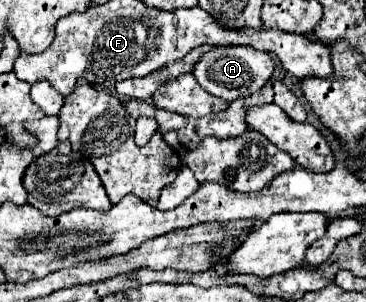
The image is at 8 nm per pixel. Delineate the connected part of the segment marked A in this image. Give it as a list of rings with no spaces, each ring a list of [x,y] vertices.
[[[217,46],[203,54],[203,58],[197,62],[193,74],[197,82],[213,96],[219,96],[227,102],[243,96],[251,96],[253,92],[261,90],[273,76],[273,60],[267,52],[259,52],[251,46]]]

